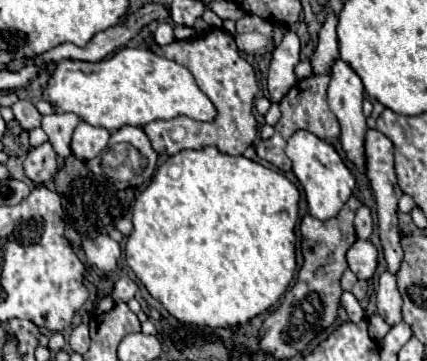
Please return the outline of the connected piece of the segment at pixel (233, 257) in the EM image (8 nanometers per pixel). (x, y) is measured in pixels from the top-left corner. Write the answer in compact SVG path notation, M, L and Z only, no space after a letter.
M205 147L199 151L181 151L167 159L155 173L153 181L147 185L147 189L137 197L135 209L133 209L133 231L127 239L125 247L125 257L137 279L145 285L145 289L155 297L177 321L181 323L191 323L191 325L201 325L201 327L233 327L233 325L243 325L255 315L271 309L287 291L293 275L295 275L295 225L299 219L299 189L295 183L291 183L285 175L281 175L275 169L263 167L261 163L255 163L251 159L245 159L243 155L231 157L219 153L215 147Z

